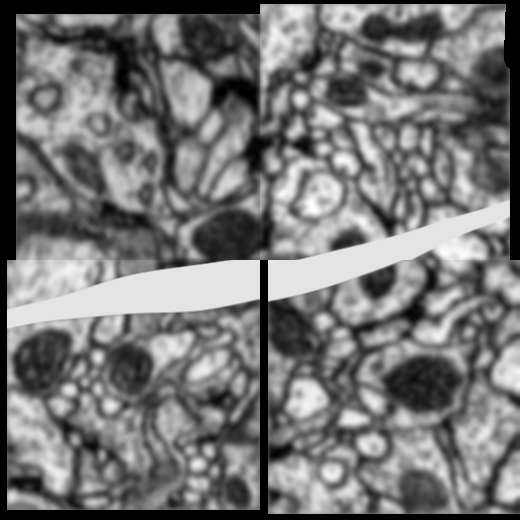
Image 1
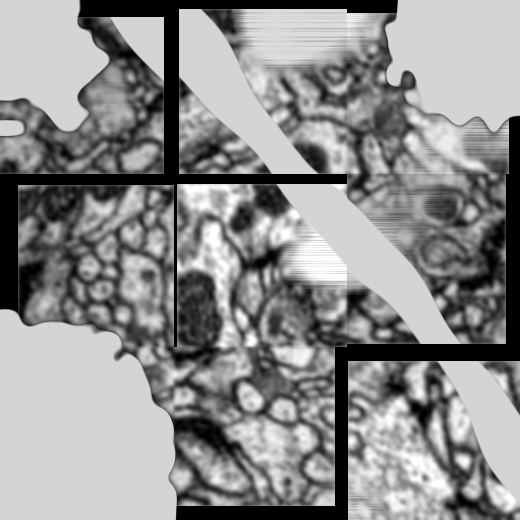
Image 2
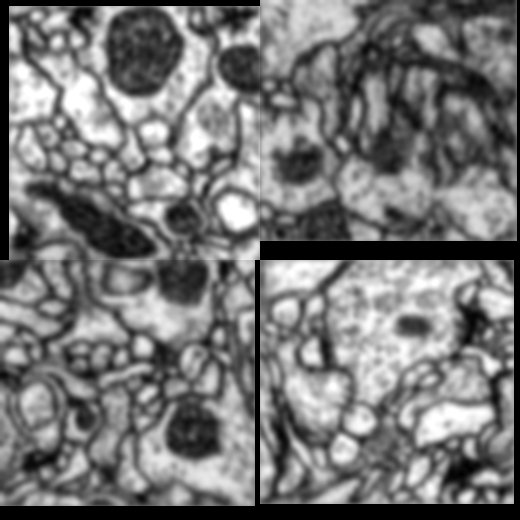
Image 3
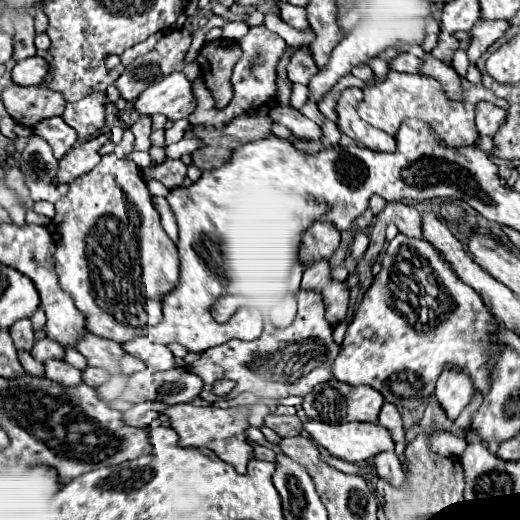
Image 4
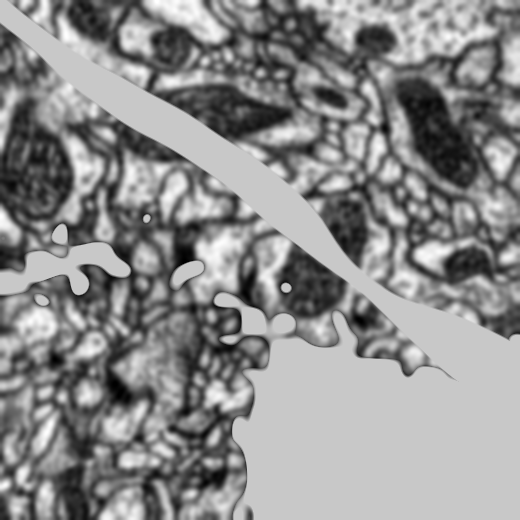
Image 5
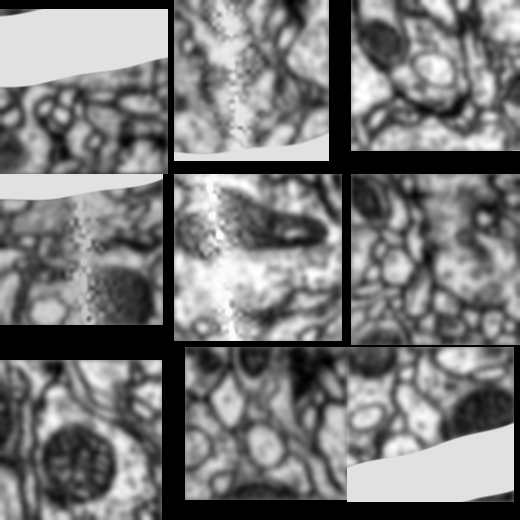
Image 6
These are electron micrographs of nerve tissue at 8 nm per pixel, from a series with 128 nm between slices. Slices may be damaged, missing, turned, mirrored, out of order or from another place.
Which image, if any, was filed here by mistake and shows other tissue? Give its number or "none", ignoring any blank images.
none

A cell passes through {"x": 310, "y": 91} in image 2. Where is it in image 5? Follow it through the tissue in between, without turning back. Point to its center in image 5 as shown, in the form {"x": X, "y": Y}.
{"x": 144, "y": 257}

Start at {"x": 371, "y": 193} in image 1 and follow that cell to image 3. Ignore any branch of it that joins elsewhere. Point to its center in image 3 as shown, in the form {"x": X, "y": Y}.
{"x": 79, "y": 99}

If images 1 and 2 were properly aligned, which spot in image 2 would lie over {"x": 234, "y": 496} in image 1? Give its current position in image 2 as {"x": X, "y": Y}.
{"x": 445, "y": 400}

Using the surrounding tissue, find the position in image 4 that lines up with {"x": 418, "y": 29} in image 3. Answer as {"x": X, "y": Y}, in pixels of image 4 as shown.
{"x": 405, "y": 219}

